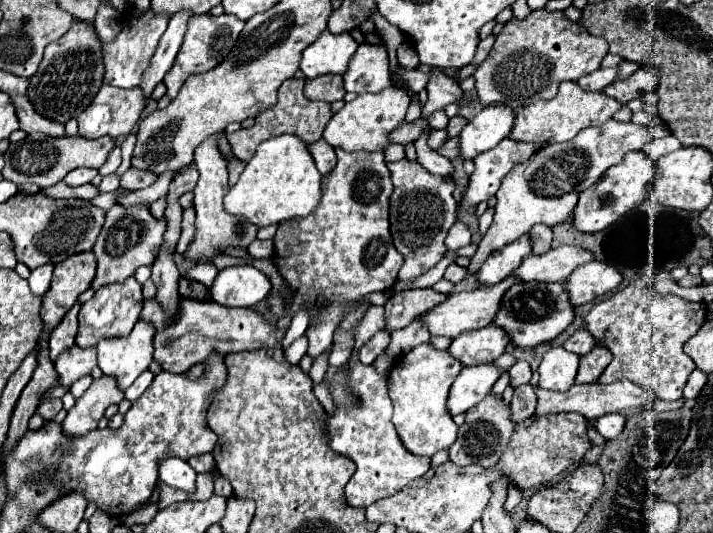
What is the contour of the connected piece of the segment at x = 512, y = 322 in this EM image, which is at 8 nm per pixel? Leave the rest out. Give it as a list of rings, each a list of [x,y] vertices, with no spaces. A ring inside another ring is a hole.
[[[528,281],[510,287],[506,297],[502,299],[502,307],[494,319],[494,325],[506,329],[512,343],[516,343],[518,347],[536,347],[540,343],[556,339],[572,321],[574,305],[570,303],[564,283]]]

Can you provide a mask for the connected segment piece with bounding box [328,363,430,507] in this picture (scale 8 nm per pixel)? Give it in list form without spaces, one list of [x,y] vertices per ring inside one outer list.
[[[346,363],[346,367],[350,369],[350,389],[362,405],[358,409],[338,407],[336,415],[328,417],[330,447],[340,455],[350,457],[358,467],[344,489],[346,501],[354,507],[368,507],[382,497],[394,495],[416,477],[422,477],[430,469],[430,457],[410,453],[398,439],[392,423],[394,405],[388,397],[386,381],[374,371],[374,367],[362,363]]]

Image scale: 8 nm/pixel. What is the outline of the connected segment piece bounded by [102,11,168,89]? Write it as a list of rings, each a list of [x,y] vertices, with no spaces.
[[[146,11],[144,15],[140,15],[136,19],[124,19],[122,25],[124,25],[122,33],[112,43],[102,43],[104,65],[106,65],[104,81],[114,85],[114,87],[130,89],[130,87],[138,87],[140,85],[140,75],[148,67],[148,61],[150,61],[150,57],[156,51],[158,39],[166,31],[168,17],[166,15],[154,15],[152,11]]]

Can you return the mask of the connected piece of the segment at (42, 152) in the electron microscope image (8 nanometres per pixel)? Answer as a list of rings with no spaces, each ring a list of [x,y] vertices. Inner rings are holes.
[[[28,135],[24,141],[18,143],[10,143],[8,151],[6,151],[6,165],[2,169],[4,179],[16,183],[16,185],[24,185],[24,183],[36,183],[40,189],[56,185],[58,181],[62,181],[66,177],[66,173],[70,173],[76,167],[94,167],[98,169],[100,165],[104,165],[110,149],[116,145],[114,139],[110,137],[100,137],[100,139],[84,139],[80,135],[76,137],[48,137],[48,135]]]

